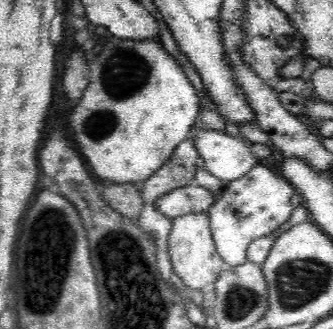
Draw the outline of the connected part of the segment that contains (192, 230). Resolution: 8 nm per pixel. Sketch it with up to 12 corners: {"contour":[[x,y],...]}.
{"contour":[[205,212],[172,219],[168,251],[190,293],[230,268]]}

